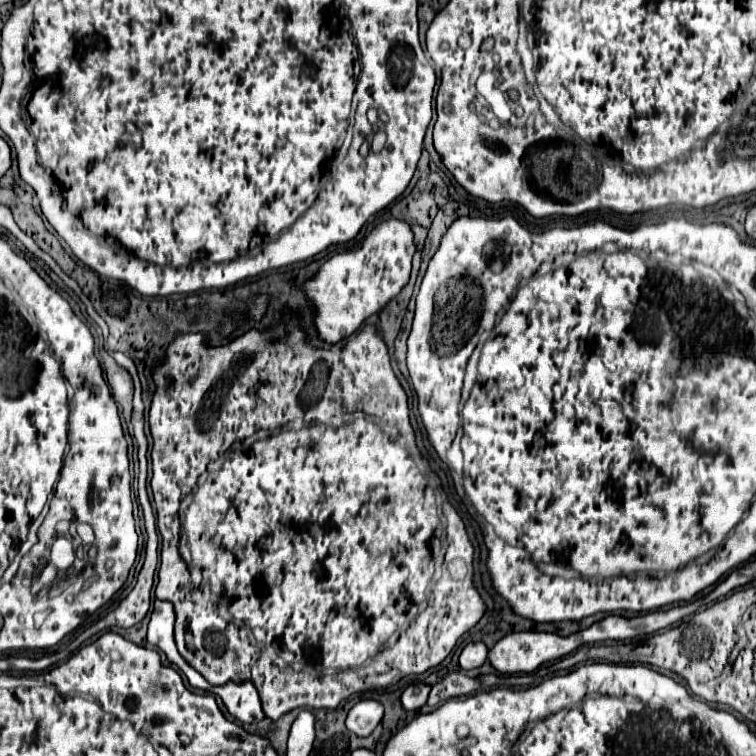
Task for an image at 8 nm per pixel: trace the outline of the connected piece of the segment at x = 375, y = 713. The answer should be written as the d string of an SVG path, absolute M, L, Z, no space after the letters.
M372 699L358 701L348 711L346 727L348 727L348 731L352 731L358 737L368 737L376 729L376 725L382 721L382 713L384 713L384 709L378 701L372 701Z

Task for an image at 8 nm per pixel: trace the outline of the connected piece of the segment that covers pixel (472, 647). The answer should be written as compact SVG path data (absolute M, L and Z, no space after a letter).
M470 643L470 645L466 645L462 649L462 653L460 653L460 667L464 671L468 671L468 669L476 669L476 667L484 665L486 653L488 653L488 649L486 649L484 643Z

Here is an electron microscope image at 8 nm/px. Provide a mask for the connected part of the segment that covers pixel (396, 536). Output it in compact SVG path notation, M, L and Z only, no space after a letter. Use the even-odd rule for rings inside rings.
M286 307L286 309L284 309L284 311L282 311L282 321L280 321L280 323L278 323L278 325L274 325L274 327L270 327L270 329L266 329L266 331L258 331L258 329L250 329L250 331L246 331L246 333L244 333L244 335L240 335L240 337L236 337L236 339L230 339L230 343L224 343L224 345L220 345L220 347L210 347L210 345L208 345L208 341L206 341L206 335L204 335L204 333L176 333L176 337L174 337L174 341L172 341L172 343L170 343L170 345L168 345L168 349L166 349L166 355L164 355L164 359L162 359L162 361L160 361L160 363L156 363L156 365L154 365L154 369L152 369L152 379L154 379L154 385L156 385L156 391L154 391L154 397L152 397L152 407L150 407L150 433L152 433L152 439L154 439L154 445L152 445L152 473L154 473L154 475L152 475L152 481L150 481L150 485L152 485L152 493L153 493L153 496L154 496L154 502L155 502L155 505L156 505L156 510L157 510L157 513L158 513L158 529L160 529L160 533L162 533L162 537L164 537L164 549L162 549L162 567L160 567L160 575L158 575L158 585L156 585L156 591L154 591L154 593L156 593L156 597L158 597L158 599L166 599L166 601L170 601L170 603L172 603L172 605L174 605L174 611L176 611L176 625L174 625L174 639L176 639L176 647L178 647L178 653L180 653L180 655L182 655L182 657L184 657L184 659L186 659L186 663L188 663L188 665L190 665L190 667L194 667L194 669L196 669L196 671L198 671L198 673L200 673L200 675L202 675L202 677L204 677L204 679L206 679L206 681L210 681L210 683L212 683L212 685L226 685L226 683L228 683L228 681L234 681L234 683L244 683L244 681L252 681L252 683L254 683L254 687L256 687L256 689L258 689L258 693L260 693L260 699L262 699L262 707L264 707L264 713L266 713L266 717L268 717L268 719L272 719L272 721L276 721L276 719L280 719L280 717L282 717L282 715L286 715L286 713L288 713L288 711L292 711L292 710L293 710L293 709L296 709L296 707L304 707L304 709L313 709L313 710L315 710L315 709L335 709L335 708L336 708L336 707L338 707L338 705L339 705L339 704L340 704L340 701L343 701L343 700L345 700L345 699L347 699L347 698L349 698L349 697L350 697L350 696L352 696L352 695L354 695L354 694L358 694L358 693L362 693L362 692L364 692L364 691L368 691L368 690L378 690L378 689L381 689L381 688L386 688L386 687L389 687L389 686L392 686L392 685L395 685L395 684L396 684L396 683L397 683L397 682L398 682L398 681L400 681L400 679L402 679L402 677L406 677L406 675L420 675L420 673L424 673L424 671L428 671L428 669L430 669L430 667L436 667L436 665L438 665L438 663L442 663L442 661L444 661L444 659L446 659L446 655L448 655L448 653L450 653L450 651L452 651L452 649L454 649L454 645L456 645L456 641L458 641L458 639L460 639L460 635L462 635L462 633L466 633L466 631L468 631L468 629L472 629L472 627L474 627L474 623L478 623L478 621L480 621L480 619L482 619L482 615L484 615L484 613L486 613L486 603L484 603L484 599L482 599L482 597L480 597L480 593L478 593L478 589L476 589L476 587L474 587L474 565L472 565L472 561L474 561L474 547L472 547L472 543L470 543L470 539L468 539L468 533L466 533L466 527L464 527L464 521L462 521L462 517L460 517L460 515L458 515L458 511L456 511L456 509L454 509L454 507L452 507L452 505L448 505L448 503L442 503L442 511L440 511L440 509L438 509L438 505L436 505L436 495L434 495L434 489L432 489L432 487L430 487L430 483L428 483L428 477L426 477L426 475L422 475L422 473L420 473L420 469L418 469L418 465L416 465L416 463L414 463L414 459L418 459L418 461L420 461L420 457L422 457L422 455L420 455L420 451L418 451L418 447L416 447L416 437L414 437L414 429L412 429L412 425L410 425L410 411L408 411L408 397L406 397L406 391L404 391L404 389L402 389L402 385L400 385L400 381L398 381L398 377L396 377L396 375L394 375L394 371L393 371L393 370L392 370L392 368L391 368L391 365L390 365L390 355L388 355L388 347L387 347L387 346L386 346L386 341L384 341L384 339L382 339L382 335L380 335L380 331L378 331L378 325L366 325L366 327L364 327L364 329L362 329L362 331L360 331L360 333L358 333L358 335L354 335L354 337L352 337L352 339L348 339L348 341L346 341L346 343L344 343L344 345L330 345L330 347L328 347L328 345L322 345L322 347L314 347L314 345L312 345L312 343L310 343L310 341L308 341L308 335L306 335L306 331L304 331L304 329L302 329L302 325L300 325L300 315L298 315L298 313L294 313L294 311L292 311L292 309L288 309L288 307ZM302 419L304 419L304 425L302 425L302 423L300 423L300 425L298 425L298 427L300 427L300 429L298 429L298 427L292 427L292 421L302 421ZM380 419L382 419L382 421L384 421L384 423L386 423L386 425L390 425L390 427L396 427L396 429L398 429L398 435L402 435L402 439L406 439L406 445L408 445L408 447L410 447L410 449L412 449L412 455L414 455L414 459L412 459L412 457L410 457L410 453L408 453L408 449L406 449L406 447L404 447L404 445L402 445L402 443L400 443L400 441L398 441L398 439L396 439L396 437L392 437L392 435L388 435L388 433L386 433L386 431L382 431L382 423L380 423ZM278 423L286 423L286 425L290 425L290 427L292 427L292 429L290 429L290 431L280 431L280 433L274 433L274 435L268 435L268 437L264 437L264 439L256 439L256 441L252 441L252 443L246 443L246 439L250 439L250 437L252 437L252 435L256 435L256 431L260 431L260 429L270 429L270 433L272 433L272 431L278 431ZM224 453L228 453L228 455L226 455L226 459L224 459L224 463L222 463L222 467L220 467L220 471L214 471L214 473L212 473L212 475L208 475L208 479L206 479L206 481L204 481L204 483L202 483L202 485L196 485L196 481L198 481L198 475L202 475L202 471L204 471L204 469L206 469L206 463L210 463L210 457L222 457L222 455L224 455ZM190 487L192 487L192 501L190 501L190 505L188 505L188 507L186 507L186 509L184 509L184 521L182 521L182 527L184 527L184 533L186 533L186 537L188 537L188 547L190 547L190 553L192 553L192 565L194 565L194 567L198 567L198 569L200 569L200 571L202 571L202 579L204 579L204 581L206 581L206 583L208 583L208 589L210 589L210 593L208 593L208 591L206 591L206 589L204 589L204 587L198 587L198 585L192 585L192 583L190 583L190 573L188 573L188 567L186 567L186 565L184 565L184 561L182 561L182 559L180 559L180 555L178 555L178 547L174 547L174 527L175 527L175 530L176 530L176 528L177 528L177 526L178 526L178 522L180 522L180 518L179 518L179 509L180 509L180 502L181 502L181 500L182 500L182 495L186 495L186 491L190 491ZM442 513L444 513L444 521L446 521L446 537L444 537L444 541L448 541L448 547L446 547L446 563L444 563L444 575L442 575L442 577L440 577L440 579L438 579L438 581L436 581L436 583L434 583L434 589L432 589L432 593L430 593L430 601L428 601L428 607L426 607L426 609L424 609L424 611L422 611L422 613L418 613L418 605L422 605L422 603L424 603L424 601L426 601L426 589L428 589L428 585L430 585L430 581L432 581L432 577L434 577L434 561L432 561L432 555L430 555L430 541L432 541L432 539L436 539L436 537L442 537L442 535L444 535L444 525L442 525ZM218 605L226 605L226 609L228 609L228 613L230 613L230 617L232 617L232 621L228 621L228 619L222 619L222 617L220 617L220 615L218 615Z

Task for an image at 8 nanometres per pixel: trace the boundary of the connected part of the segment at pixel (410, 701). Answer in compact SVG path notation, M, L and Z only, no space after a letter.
M412 683L412 685L408 685L406 691L404 691L402 697L400 697L402 707L404 707L406 711L416 711L416 709L420 709L420 707L426 703L428 693L430 693L430 687L424 685L424 683Z

